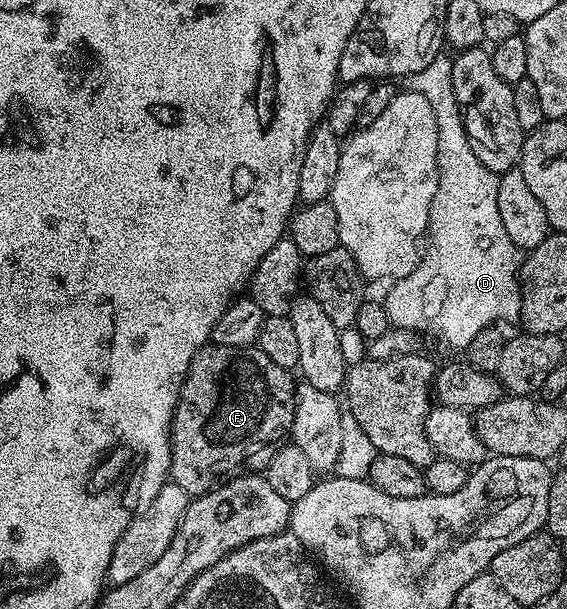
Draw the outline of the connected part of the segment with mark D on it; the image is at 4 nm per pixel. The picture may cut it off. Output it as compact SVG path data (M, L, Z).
M446 52L438 54L432 64L428 64L428 68L420 68L420 72L409 75L408 89L428 100L432 116L436 118L438 187L436 196L432 196L428 245L416 269L391 285L394 287L384 297L384 305L391 327L413 330L422 336L431 334L439 338L448 349L465 352L481 339L478 337L493 322L510 322L519 317L522 290L518 286L518 272L523 255L518 246L512 244L512 239L508 237L508 232L504 232L504 224L500 221L500 204L496 204L499 175L484 168L470 147L470 137L466 134L462 113L452 92L451 55Z

